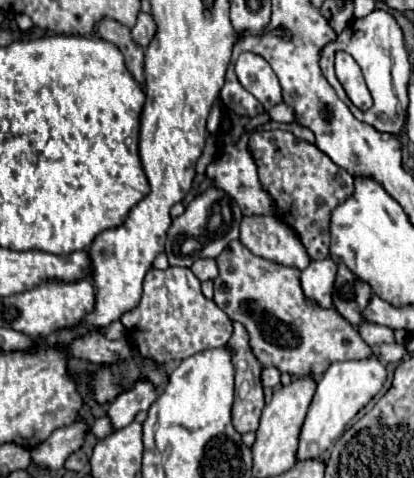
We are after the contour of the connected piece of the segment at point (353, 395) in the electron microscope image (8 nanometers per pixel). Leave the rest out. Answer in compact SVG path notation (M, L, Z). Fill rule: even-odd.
M371 354L363 360L343 360L333 362L329 370L323 374L317 384L315 398L311 402L311 410L307 412L307 422L303 422L303 430L299 436L299 460L319 458L323 452L343 434L345 426L355 418L355 414L365 408L371 398L383 388L387 380L387 368L379 360L377 354Z

